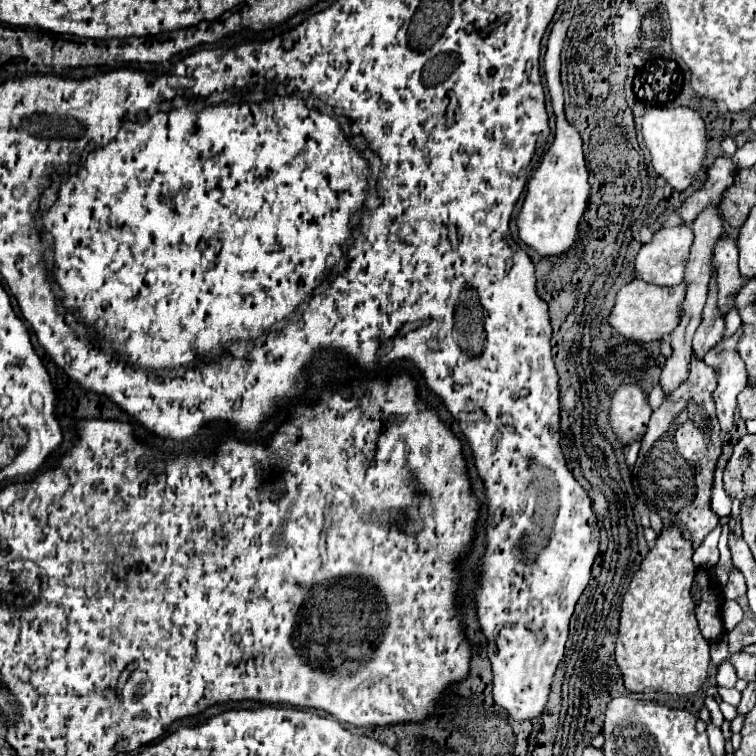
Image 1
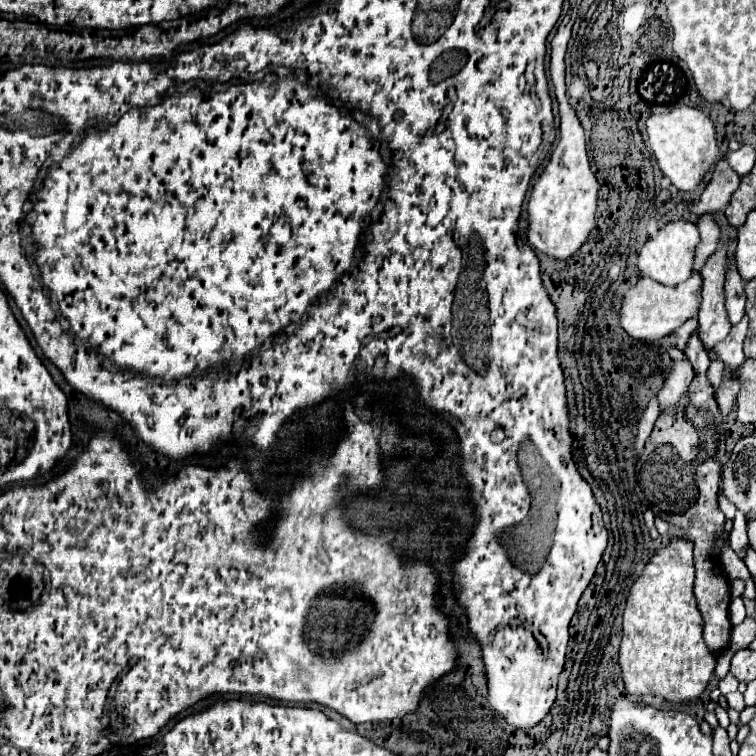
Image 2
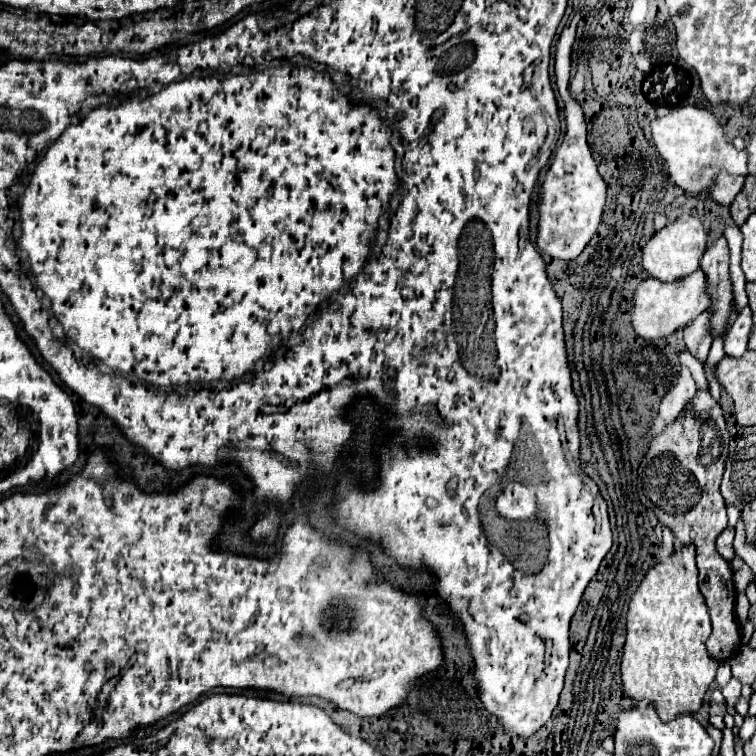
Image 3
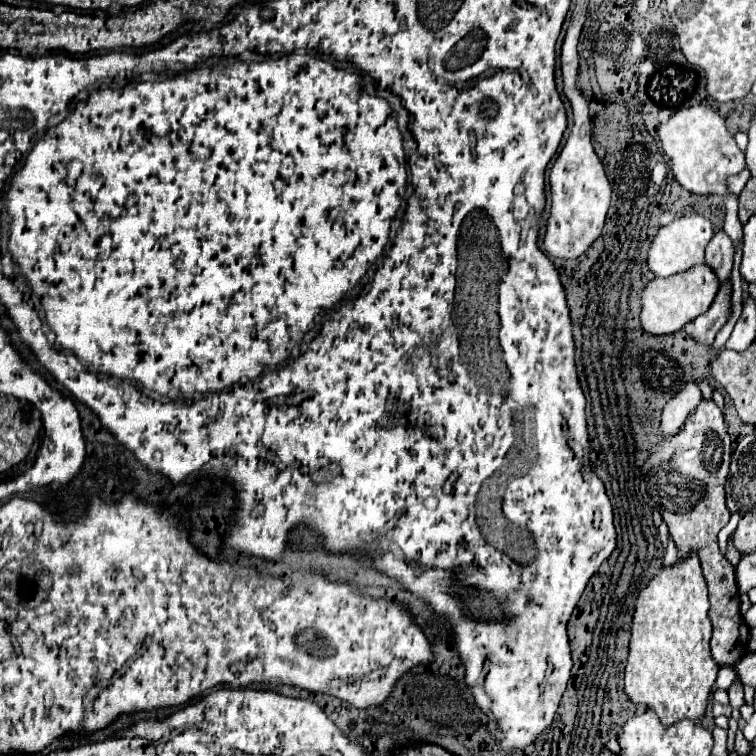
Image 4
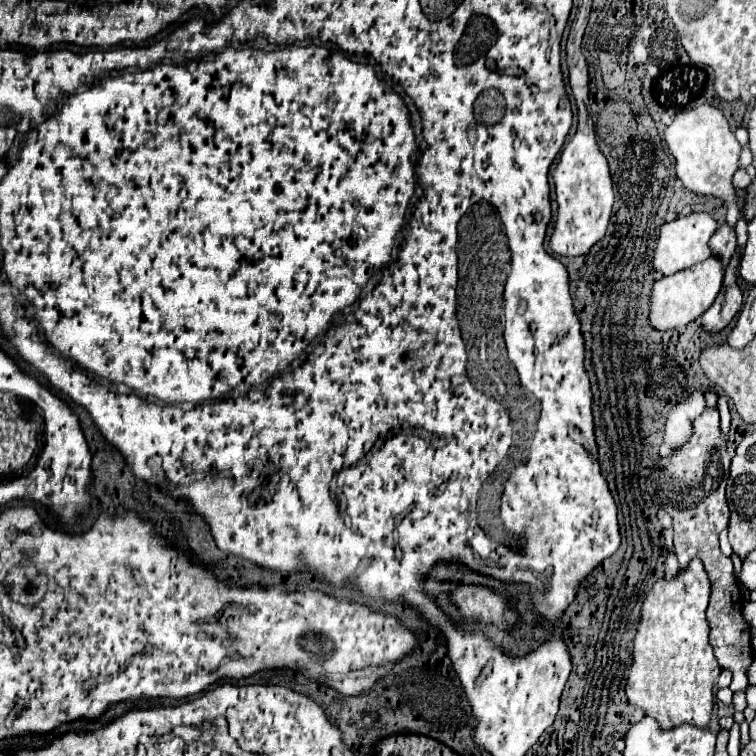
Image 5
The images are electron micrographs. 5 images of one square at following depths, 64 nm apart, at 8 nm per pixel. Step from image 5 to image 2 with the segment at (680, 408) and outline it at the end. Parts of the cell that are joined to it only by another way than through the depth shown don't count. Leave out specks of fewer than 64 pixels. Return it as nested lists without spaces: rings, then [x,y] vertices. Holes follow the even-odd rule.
[[[674,362],[672,372],[668,374],[664,388],[658,394],[660,410],[678,406],[680,400],[684,400],[684,396],[688,394],[692,378],[694,378],[694,372],[692,372],[692,366],[688,362]]]

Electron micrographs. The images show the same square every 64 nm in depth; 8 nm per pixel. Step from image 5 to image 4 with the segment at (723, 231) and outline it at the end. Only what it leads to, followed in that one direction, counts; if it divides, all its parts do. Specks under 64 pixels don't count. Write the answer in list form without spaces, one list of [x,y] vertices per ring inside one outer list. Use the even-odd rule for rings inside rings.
[[[722,230],[716,232],[706,246],[706,264],[712,266],[714,272],[720,276],[720,284],[730,278],[732,258],[734,258],[734,244],[730,236]]]

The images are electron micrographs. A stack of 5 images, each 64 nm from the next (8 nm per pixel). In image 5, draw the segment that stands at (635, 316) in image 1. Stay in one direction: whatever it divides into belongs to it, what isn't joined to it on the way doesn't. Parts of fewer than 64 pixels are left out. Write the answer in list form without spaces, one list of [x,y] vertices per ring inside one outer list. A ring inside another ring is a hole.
[[[714,254],[700,264],[694,264],[672,276],[656,280],[650,298],[650,324],[658,330],[670,330],[670,328],[686,326],[688,322],[696,320],[710,308],[710,304],[718,296],[722,288],[722,280],[724,280],[724,264]]]

